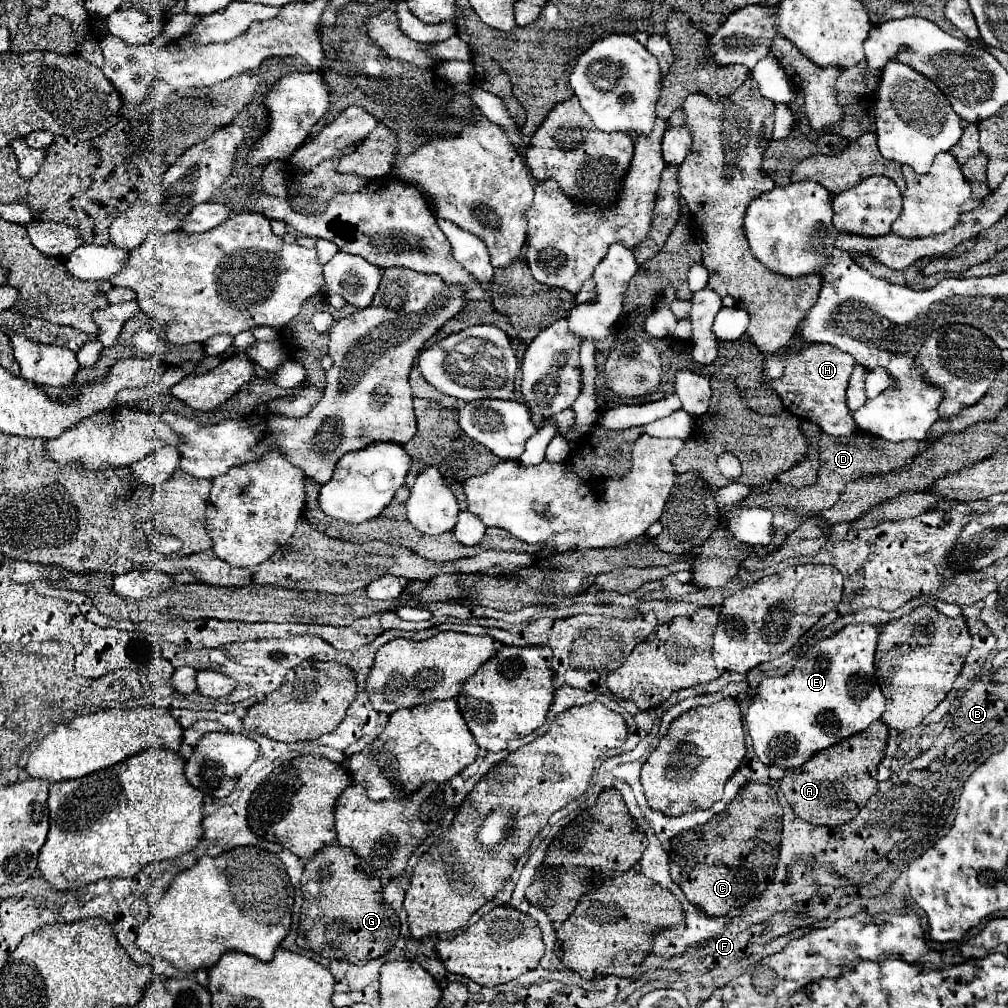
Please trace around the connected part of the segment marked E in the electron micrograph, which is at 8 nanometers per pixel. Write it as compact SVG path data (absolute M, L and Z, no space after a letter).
M871 624L845 626L831 638L819 640L785 676L767 676L753 696L745 722L753 740L753 750L765 766L781 766L785 770L803 766L817 752L863 732L871 722L879 720L885 710L885 698L875 680L873 654L877 644L877 628Z

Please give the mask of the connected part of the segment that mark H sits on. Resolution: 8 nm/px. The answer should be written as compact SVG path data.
M809 344L799 350L799 354L785 352L781 356L785 364L785 374L779 380L771 382L771 388L779 394L783 406L801 420L815 422L829 436L851 436L857 432L857 424L847 408L845 390L849 376L855 368L855 360L851 354L835 350L835 346Z

